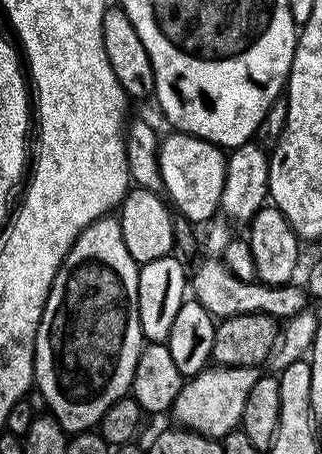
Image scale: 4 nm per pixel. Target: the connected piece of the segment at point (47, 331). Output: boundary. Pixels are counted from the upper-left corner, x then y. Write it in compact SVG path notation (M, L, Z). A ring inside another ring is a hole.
M101 216L73 240L70 252L54 276L36 333L34 386L52 409L51 417L69 435L93 429L102 420L106 408L132 389L134 368L138 368L138 356L146 345L138 316L139 275L140 266L126 249L126 240L122 240L119 217Z

